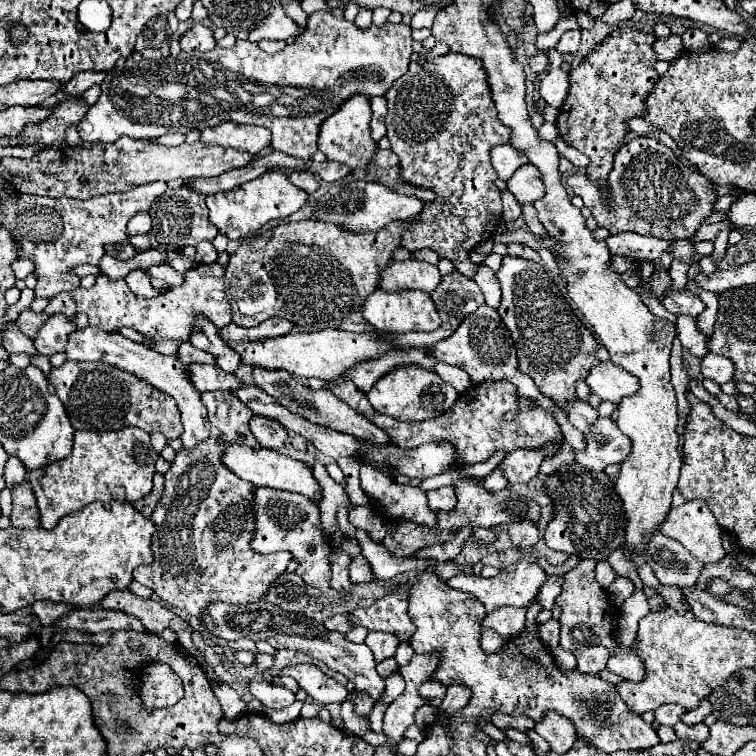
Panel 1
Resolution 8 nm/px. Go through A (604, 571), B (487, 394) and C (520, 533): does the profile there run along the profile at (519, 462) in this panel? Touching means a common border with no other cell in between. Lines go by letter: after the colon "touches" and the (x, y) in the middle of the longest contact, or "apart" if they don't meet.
A: apart
B: touches (531, 449)
C: apart

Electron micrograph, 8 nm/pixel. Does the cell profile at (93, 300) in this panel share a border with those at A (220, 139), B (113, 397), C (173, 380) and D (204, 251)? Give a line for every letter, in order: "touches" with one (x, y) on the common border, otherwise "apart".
A: apart
B: apart
C: touches (101, 329)
D: touches (205, 262)

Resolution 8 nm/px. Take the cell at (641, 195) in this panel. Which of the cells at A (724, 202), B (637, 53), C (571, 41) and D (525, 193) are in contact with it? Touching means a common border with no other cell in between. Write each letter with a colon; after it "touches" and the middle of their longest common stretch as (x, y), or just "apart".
A: touches (715, 203)
B: touches (608, 172)
C: apart
D: apart

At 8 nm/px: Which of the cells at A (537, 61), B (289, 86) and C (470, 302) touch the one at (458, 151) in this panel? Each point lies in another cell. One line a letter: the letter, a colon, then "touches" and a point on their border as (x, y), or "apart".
A: apart
B: touches (399, 77)
C: touches (463, 274)

